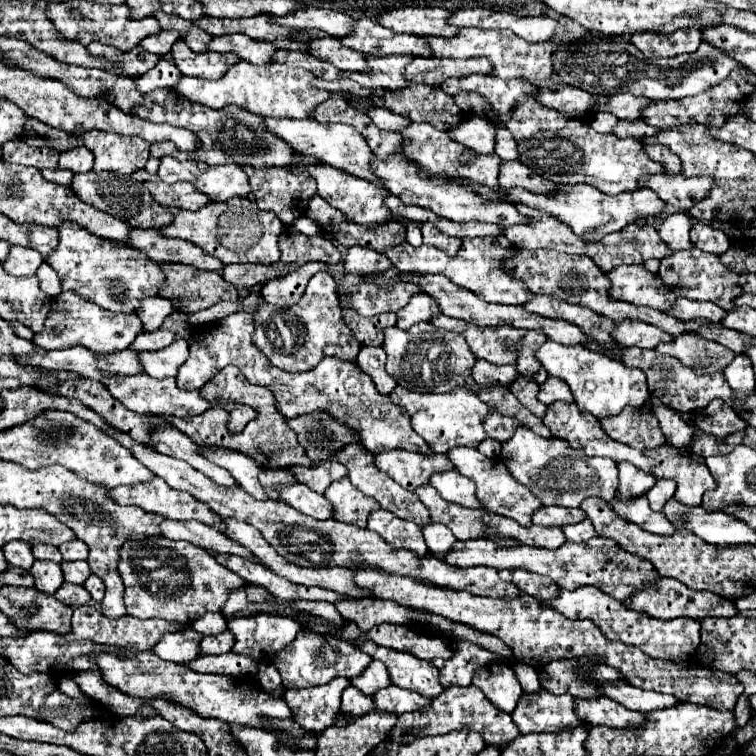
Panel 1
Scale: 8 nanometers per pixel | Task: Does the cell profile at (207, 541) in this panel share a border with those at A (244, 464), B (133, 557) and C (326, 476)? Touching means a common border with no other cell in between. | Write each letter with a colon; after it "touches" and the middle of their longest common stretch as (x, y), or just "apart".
A: apart
B: touches (184, 540)
C: apart

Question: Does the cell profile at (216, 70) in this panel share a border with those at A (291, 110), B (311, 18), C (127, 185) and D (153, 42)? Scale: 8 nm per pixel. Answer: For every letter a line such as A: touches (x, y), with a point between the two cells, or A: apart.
A: touches (212, 78)
B: apart
C: apart
D: touches (174, 43)

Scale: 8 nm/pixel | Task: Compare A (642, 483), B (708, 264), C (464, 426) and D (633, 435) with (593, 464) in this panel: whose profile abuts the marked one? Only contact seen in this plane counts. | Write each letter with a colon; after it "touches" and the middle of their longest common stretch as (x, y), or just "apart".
A: touches (618, 479)
B: apart
C: touches (512, 434)
D: apart

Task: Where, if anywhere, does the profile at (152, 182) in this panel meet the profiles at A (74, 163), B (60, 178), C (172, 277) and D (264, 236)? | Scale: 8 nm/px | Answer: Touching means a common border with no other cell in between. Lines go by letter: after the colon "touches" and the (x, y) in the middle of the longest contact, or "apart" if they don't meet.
A: apart
B: apart
C: apart
D: touches (191, 210)

